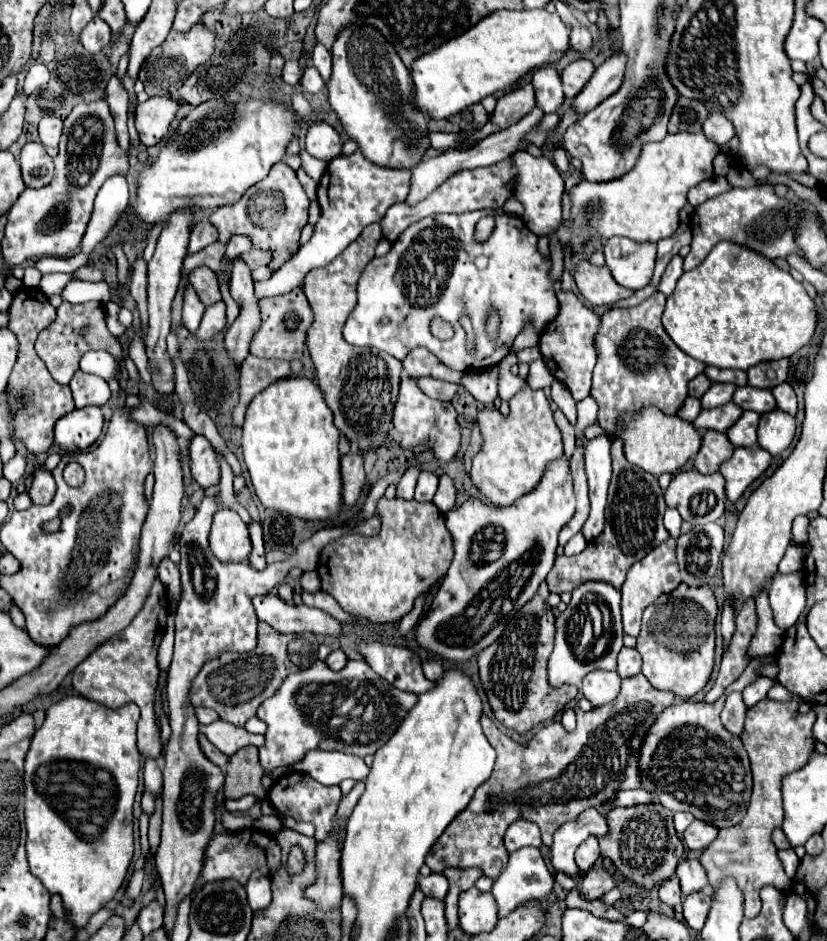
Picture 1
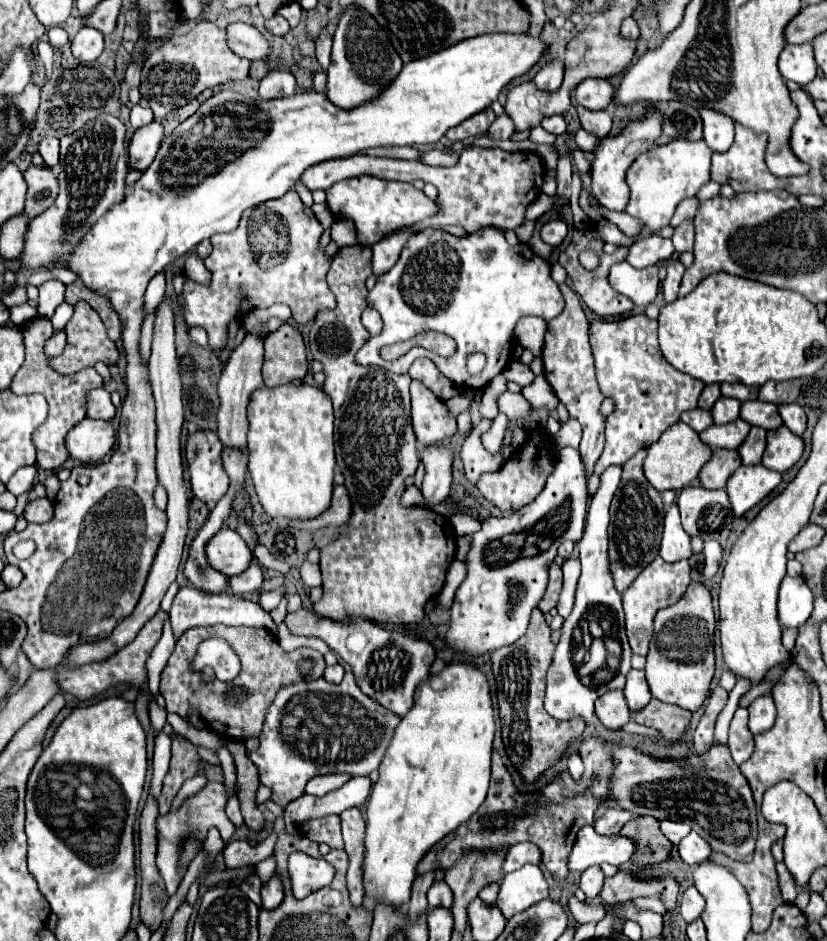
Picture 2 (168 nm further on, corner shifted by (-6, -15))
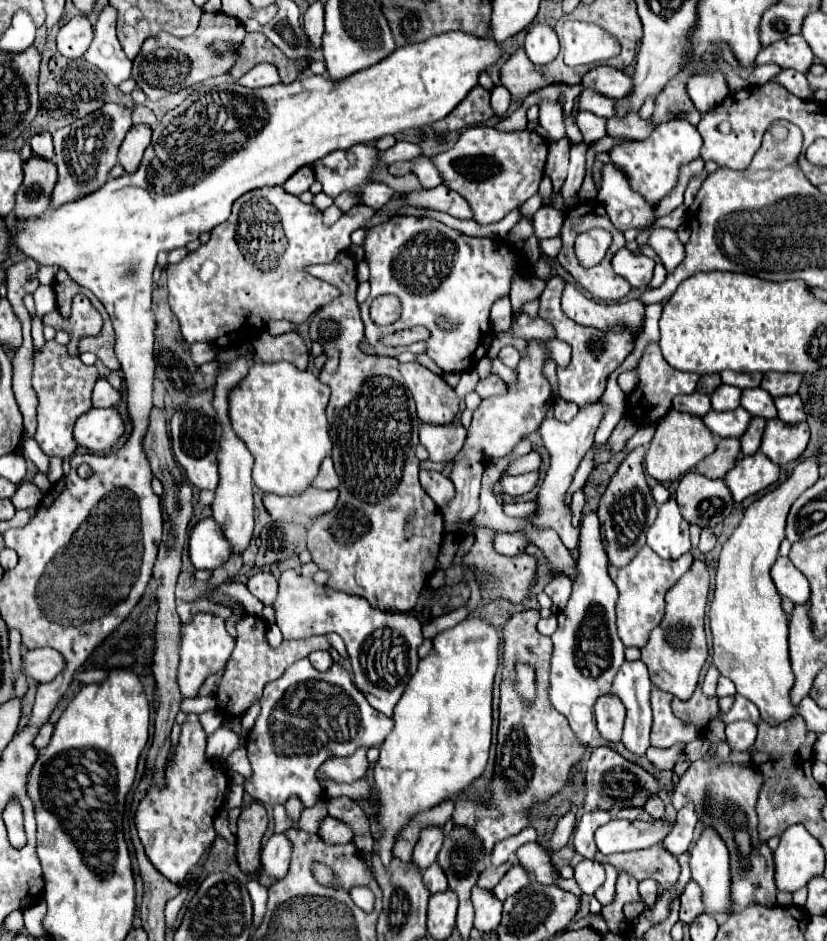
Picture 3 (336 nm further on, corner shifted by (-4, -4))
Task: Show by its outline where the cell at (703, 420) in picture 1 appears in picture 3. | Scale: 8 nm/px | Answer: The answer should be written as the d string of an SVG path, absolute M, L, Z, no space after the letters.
M742 407L734 411L724 411L724 413L710 411L702 417L704 425L718 437L742 437L750 419L752 415Z

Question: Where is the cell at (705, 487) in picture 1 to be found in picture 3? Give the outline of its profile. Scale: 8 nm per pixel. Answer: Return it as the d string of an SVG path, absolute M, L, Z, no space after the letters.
M694 471L680 479L676 487L676 503L682 517L698 527L716 527L734 507L732 493L724 481L714 481Z

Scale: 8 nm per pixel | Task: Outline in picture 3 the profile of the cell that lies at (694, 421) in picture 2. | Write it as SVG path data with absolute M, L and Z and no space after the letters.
M692 393L692 395L676 395L672 401L672 407L676 411L686 411L698 417L704 417L712 407L710 407L710 397L702 393Z

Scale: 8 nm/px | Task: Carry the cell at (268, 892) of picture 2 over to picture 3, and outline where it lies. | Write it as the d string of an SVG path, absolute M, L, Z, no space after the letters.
M274 833L262 849L262 873L282 879L288 871L292 855L292 843L288 843L286 833Z

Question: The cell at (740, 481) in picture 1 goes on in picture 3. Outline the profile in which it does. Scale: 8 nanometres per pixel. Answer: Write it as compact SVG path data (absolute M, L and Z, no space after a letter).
M756 451L754 455L742 457L734 469L726 475L724 483L732 491L732 497L736 503L744 501L746 497L770 487L780 477L780 467L772 463L762 451Z

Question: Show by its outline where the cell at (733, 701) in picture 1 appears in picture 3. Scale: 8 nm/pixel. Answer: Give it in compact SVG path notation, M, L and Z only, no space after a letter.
M736 721L726 725L726 743L732 749L748 751L756 741L756 725L750 721Z

